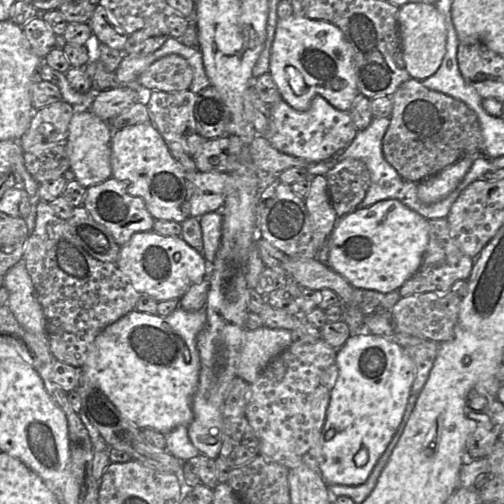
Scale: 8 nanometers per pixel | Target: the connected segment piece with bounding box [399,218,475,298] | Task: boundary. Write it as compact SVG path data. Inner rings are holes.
M446 218L429 220L429 244L419 270L399 289L402 298L427 292L449 292L458 280L467 281L475 259L466 255L454 242Z

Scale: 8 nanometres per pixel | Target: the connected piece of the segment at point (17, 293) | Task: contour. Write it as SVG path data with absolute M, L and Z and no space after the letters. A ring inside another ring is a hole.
M23 260L8 270L4 286L9 293L8 306L18 323L28 332L46 339L44 311Z

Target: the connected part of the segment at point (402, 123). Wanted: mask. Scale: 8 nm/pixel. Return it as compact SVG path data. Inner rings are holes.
M410 78L392 95L391 123L382 141L386 161L407 181L420 183L467 155L483 155L484 138L476 113L463 101L426 88Z

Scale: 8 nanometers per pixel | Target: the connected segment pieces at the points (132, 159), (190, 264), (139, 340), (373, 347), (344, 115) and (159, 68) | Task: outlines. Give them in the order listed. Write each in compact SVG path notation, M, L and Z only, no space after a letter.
M152 122L126 126L114 131L111 139L112 177L123 182L129 194L141 197L155 220L182 222L188 218L200 218L206 213L221 211L225 199L232 192L255 192L258 205L263 191L277 180L272 173L222 173L189 171L172 156L167 142Z
M154 230L134 233L130 240L121 246L116 265L130 278L136 291L148 294L156 301L180 299L193 284L208 277L209 268L212 268L203 254L187 244L181 236L163 236Z
M178 306L171 314L160 316L133 310L107 326L95 339L80 371L92 374L99 388L119 412L138 428L152 428L167 434L180 425L188 426L193 419L192 400L200 374L197 337L205 328L205 309L186 311Z
M371 333L352 335L338 350L335 365L338 377L322 430L319 471L327 485L360 486L369 478L402 421L416 377L416 365L395 341Z
M320 95L312 99L306 111L297 111L282 99L270 107L270 113L272 119L265 138L278 151L309 163L320 163L342 153L359 132L349 112L336 109Z
M169 54L153 62L137 80L145 94L148 91L177 92L190 88L193 71L184 57Z

